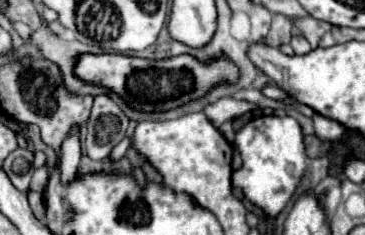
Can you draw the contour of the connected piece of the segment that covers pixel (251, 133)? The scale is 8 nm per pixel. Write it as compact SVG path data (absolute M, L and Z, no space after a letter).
M259 116L247 122L235 134L235 144L241 154L241 168L231 174L233 188L239 188L243 198L261 208L267 216L277 216L291 200L297 184L307 170L301 126L291 116Z

